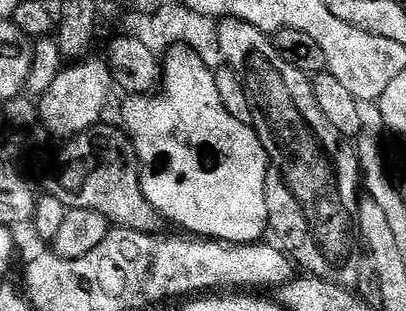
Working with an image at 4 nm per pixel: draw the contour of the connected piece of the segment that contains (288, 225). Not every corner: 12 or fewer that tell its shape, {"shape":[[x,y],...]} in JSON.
{"shape":[[217,25],[264,144],[269,229],[307,275],[357,287],[360,159],[306,72]]}

